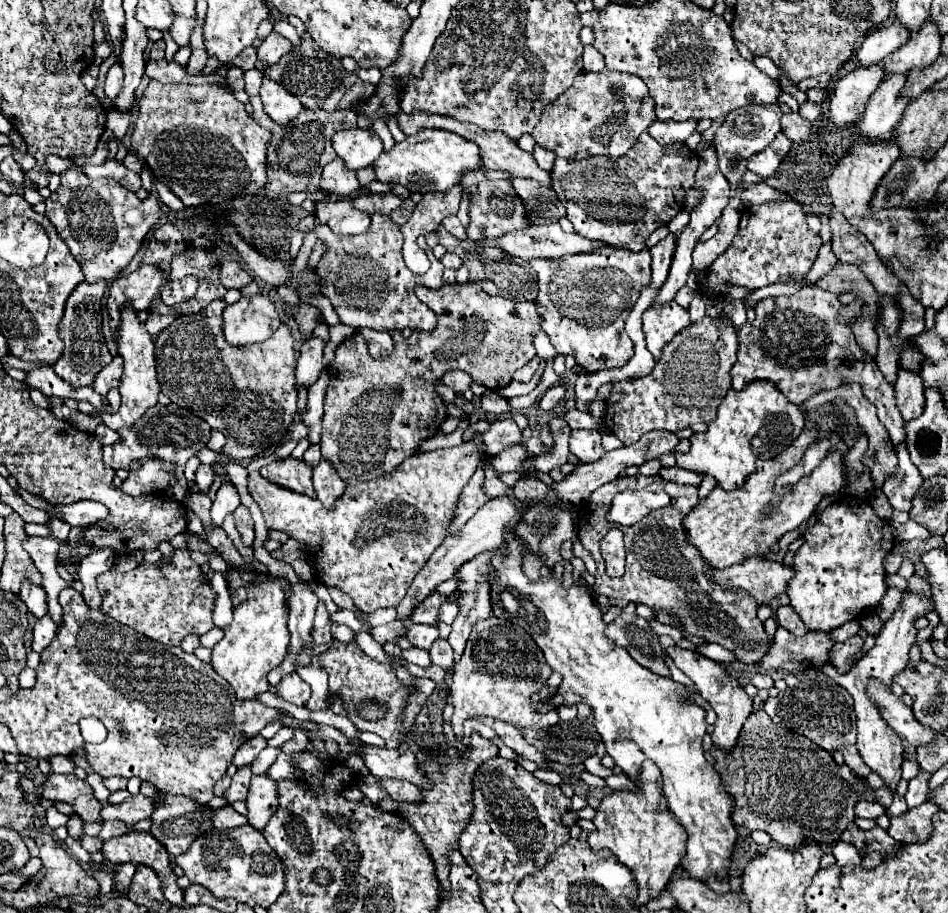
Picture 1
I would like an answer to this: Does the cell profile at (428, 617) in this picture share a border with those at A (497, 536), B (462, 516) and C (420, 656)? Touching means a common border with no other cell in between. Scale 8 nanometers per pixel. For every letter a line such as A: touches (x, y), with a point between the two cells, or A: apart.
A: touches (417, 606)
B: apart
C: apart

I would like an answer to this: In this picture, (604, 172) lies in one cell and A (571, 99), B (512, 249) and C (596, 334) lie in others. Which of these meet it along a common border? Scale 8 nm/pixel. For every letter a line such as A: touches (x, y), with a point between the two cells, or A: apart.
A: touches (589, 156)
B: touches (593, 239)
C: touches (628, 249)

